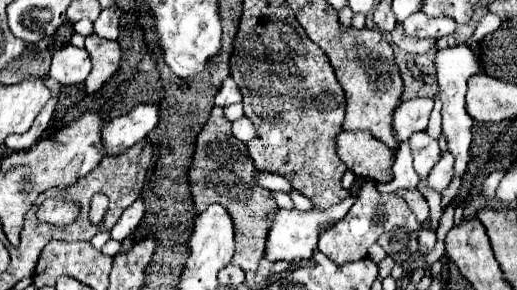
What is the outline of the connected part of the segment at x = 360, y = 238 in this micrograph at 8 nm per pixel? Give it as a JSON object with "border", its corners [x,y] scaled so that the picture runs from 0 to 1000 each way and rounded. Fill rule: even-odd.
{"border":[[[700,617],[696,638],[692,638],[689,700],[681,707],[673,748],[665,748],[665,762],[654,762],[646,783],[631,790],[619,810],[615,859],[634,893],[642,893],[650,914],[696,900],[696,893],[708,886],[712,852],[720,838],[727,838],[739,803],[747,803],[762,783],[785,783],[793,797],[805,797],[805,790],[812,790],[812,769],[805,762],[805,741],[797,734],[797,721],[789,714],[789,700],[778,679],[770,679],[766,666],[735,666],[727,652],[727,624]]]}

